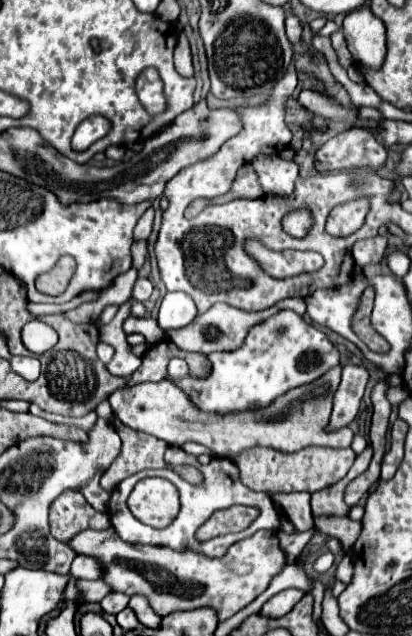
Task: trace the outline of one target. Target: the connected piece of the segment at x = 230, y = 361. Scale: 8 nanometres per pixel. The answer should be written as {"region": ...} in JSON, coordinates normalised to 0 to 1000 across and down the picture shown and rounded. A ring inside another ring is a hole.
{"region":[[[680,489],[660,502],[617,511],[583,549],[510,555],[515,583],[505,593],[466,593],[447,564],[413,568],[408,593],[485,646],[553,653],[568,646],[650,640],[670,624],[689,621],[694,615],[782,593],[820,568],[820,549],[796,536],[782,520],[748,511],[714,489]]]}

